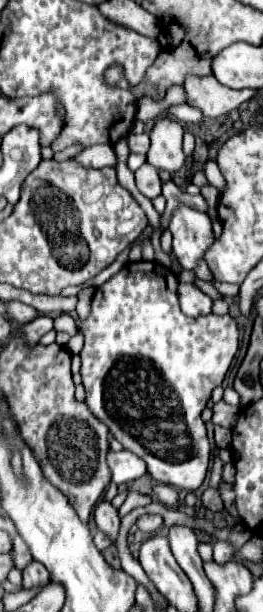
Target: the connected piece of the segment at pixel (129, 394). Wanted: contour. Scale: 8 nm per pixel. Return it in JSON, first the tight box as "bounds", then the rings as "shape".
{"bounds":[80,260,238,492],"shape":[[[140,260],[140,262],[128,262],[118,274],[114,274],[108,282],[104,282],[94,298],[92,298],[92,312],[90,312],[90,318],[82,324],[82,330],[84,330],[84,336],[86,336],[86,344],[80,352],[80,358],[82,358],[82,384],[86,388],[86,404],[90,408],[90,412],[110,428],[112,436],[130,452],[134,452],[136,456],[140,456],[146,466],[148,466],[148,474],[156,480],[156,482],[162,482],[162,484],[170,484],[170,486],[176,486],[180,490],[186,490],[186,492],[194,492],[200,488],[200,484],[204,482],[206,478],[206,472],[208,472],[208,460],[210,460],[210,442],[208,442],[208,434],[206,434],[206,426],[200,418],[200,412],[204,410],[208,398],[210,398],[210,392],[222,384],[230,364],[232,364],[232,358],[238,350],[238,326],[236,326],[236,320],[230,318],[230,316],[216,316],[216,314],[208,314],[208,316],[200,316],[200,318],[190,318],[186,316],[182,310],[180,310],[180,304],[178,304],[178,296],[176,296],[176,286],[178,286],[178,278],[172,270],[166,270],[162,264],[158,262],[146,262],[146,260]]]}

